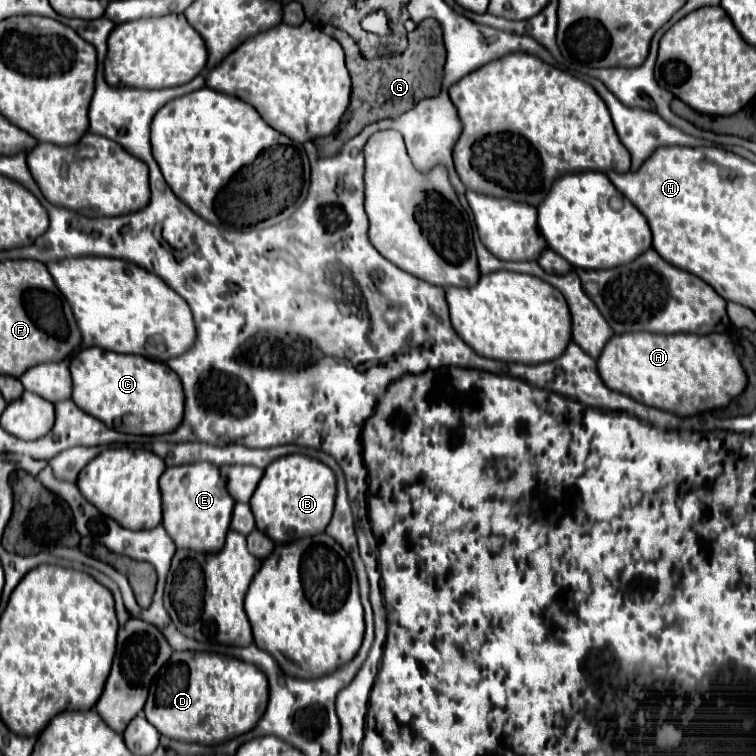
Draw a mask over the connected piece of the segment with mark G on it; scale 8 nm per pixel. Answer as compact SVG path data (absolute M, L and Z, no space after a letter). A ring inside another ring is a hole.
M426 20L426 36L422 32L422 42L416 40L416 44L412 44L412 48L408 48L404 54L400 54L396 58L382 56L376 60L366 60L360 56L356 42L342 30L336 30L334 26L326 24L324 32L330 34L332 38L336 38L346 52L346 68L352 78L352 96L350 96L348 112L344 114L334 136L324 136L324 138L314 140L316 148L322 156L338 154L340 146L346 140L354 138L368 122L376 122L382 118L396 118L396 116L408 112L420 98L434 96L434 90L436 90L436 44L438 44L438 90L440 90L440 76L442 76L446 50L444 50L444 42L442 42L442 28L436 20Z

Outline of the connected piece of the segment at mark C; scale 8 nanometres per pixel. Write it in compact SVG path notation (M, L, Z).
M92 346L82 348L70 360L70 374L72 400L76 406L112 430L128 434L166 434L172 432L184 416L180 378L164 362Z

